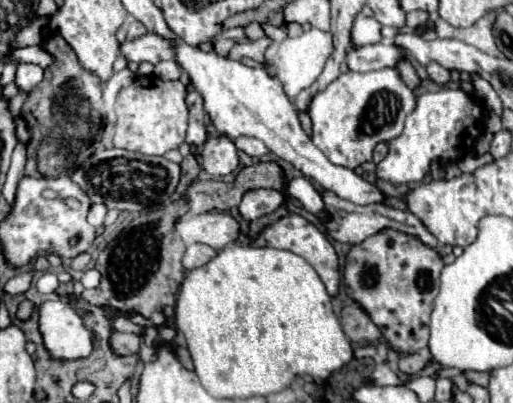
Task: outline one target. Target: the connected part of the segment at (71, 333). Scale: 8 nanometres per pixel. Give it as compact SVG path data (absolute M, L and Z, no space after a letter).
M47 300L41 304L39 330L53 358L73 360L89 356L93 350L91 332L83 326L73 308L59 300Z

